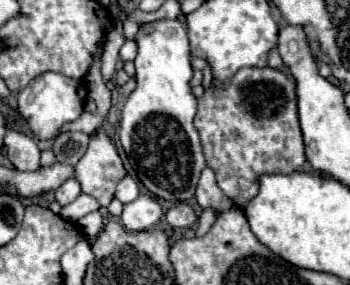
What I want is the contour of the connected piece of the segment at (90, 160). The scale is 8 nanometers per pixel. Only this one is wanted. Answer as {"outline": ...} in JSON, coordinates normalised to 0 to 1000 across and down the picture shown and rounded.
{"outline":[[[294,460],[260,474],[254,523],[214,579],[214,607],[237,677],[271,691],[289,726],[317,712],[329,656],[357,614],[357,586],[329,509]]]}

